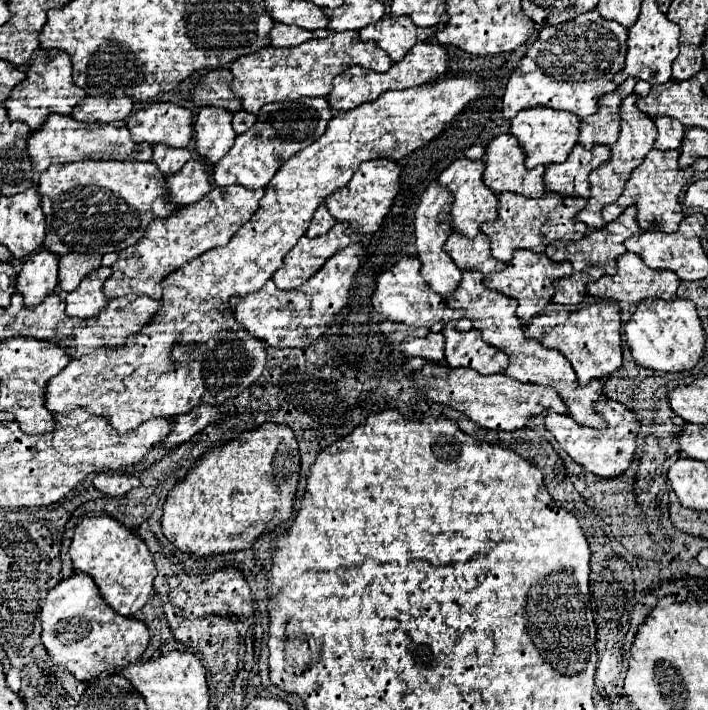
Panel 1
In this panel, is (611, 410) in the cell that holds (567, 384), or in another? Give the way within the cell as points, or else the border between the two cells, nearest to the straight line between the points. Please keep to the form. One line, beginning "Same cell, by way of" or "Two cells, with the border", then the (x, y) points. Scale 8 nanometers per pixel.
Two cells, with the border (570, 416), (579, 425), (595, 429), (606, 429), (608, 425), (605, 418), (598, 414), (596, 410), (596, 404), (606, 398)

